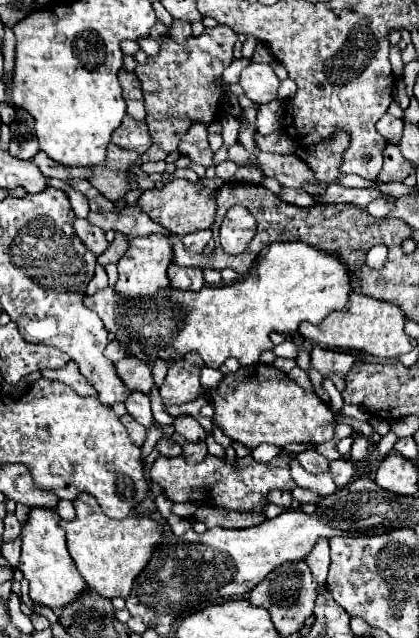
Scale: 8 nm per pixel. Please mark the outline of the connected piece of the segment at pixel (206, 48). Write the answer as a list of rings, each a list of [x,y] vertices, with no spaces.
[[[229,26],[205,28],[201,36],[191,36],[183,44],[173,42],[173,38],[165,38],[157,56],[147,58],[145,64],[137,64],[135,74],[143,82],[147,110],[145,120],[153,138],[149,154],[143,154],[145,162],[165,160],[169,152],[175,152],[191,122],[208,125],[216,119],[215,110],[217,112],[217,102],[223,96],[223,90],[215,84],[215,78],[221,76],[221,72],[231,64],[235,42],[237,34],[229,30]]]

